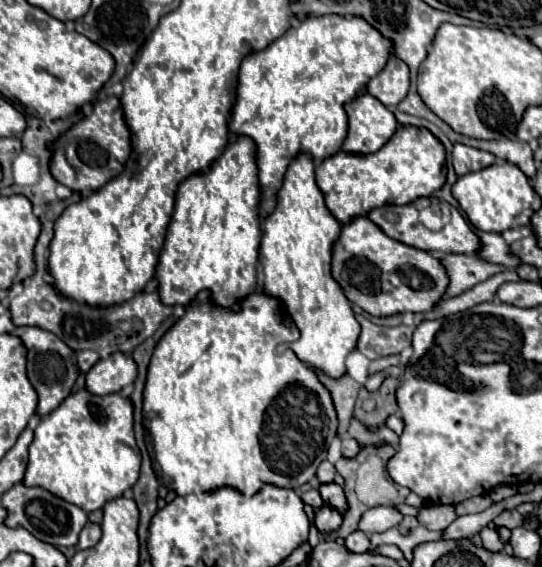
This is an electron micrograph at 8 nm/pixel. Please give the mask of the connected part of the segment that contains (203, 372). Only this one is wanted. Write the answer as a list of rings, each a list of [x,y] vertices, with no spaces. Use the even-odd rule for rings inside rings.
[[[254,290],[246,298],[242,298],[238,304],[240,304],[240,310],[222,308],[222,306],[216,306],[212,302],[210,292],[200,292],[188,304],[186,314],[156,344],[150,366],[148,366],[144,398],[148,402],[158,402],[160,404],[160,410],[152,418],[148,430],[150,430],[150,436],[152,436],[152,442],[154,442],[156,462],[158,462],[162,474],[172,480],[172,486],[180,496],[190,494],[190,492],[206,492],[206,490],[214,490],[214,488],[220,488],[220,486],[234,486],[248,498],[260,488],[260,486],[250,486],[250,482],[256,482],[256,484],[270,482],[270,484],[276,484],[280,488],[294,488],[296,490],[298,486],[302,486],[302,484],[306,484],[306,482],[310,482],[314,478],[318,464],[322,460],[326,460],[328,448],[330,448],[332,440],[336,438],[338,416],[336,416],[336,408],[334,408],[334,402],[332,402],[332,394],[318,380],[316,372],[290,350],[288,344],[300,338],[300,330],[296,326],[290,326],[278,298],[274,298],[274,296],[270,296],[266,292]]]

